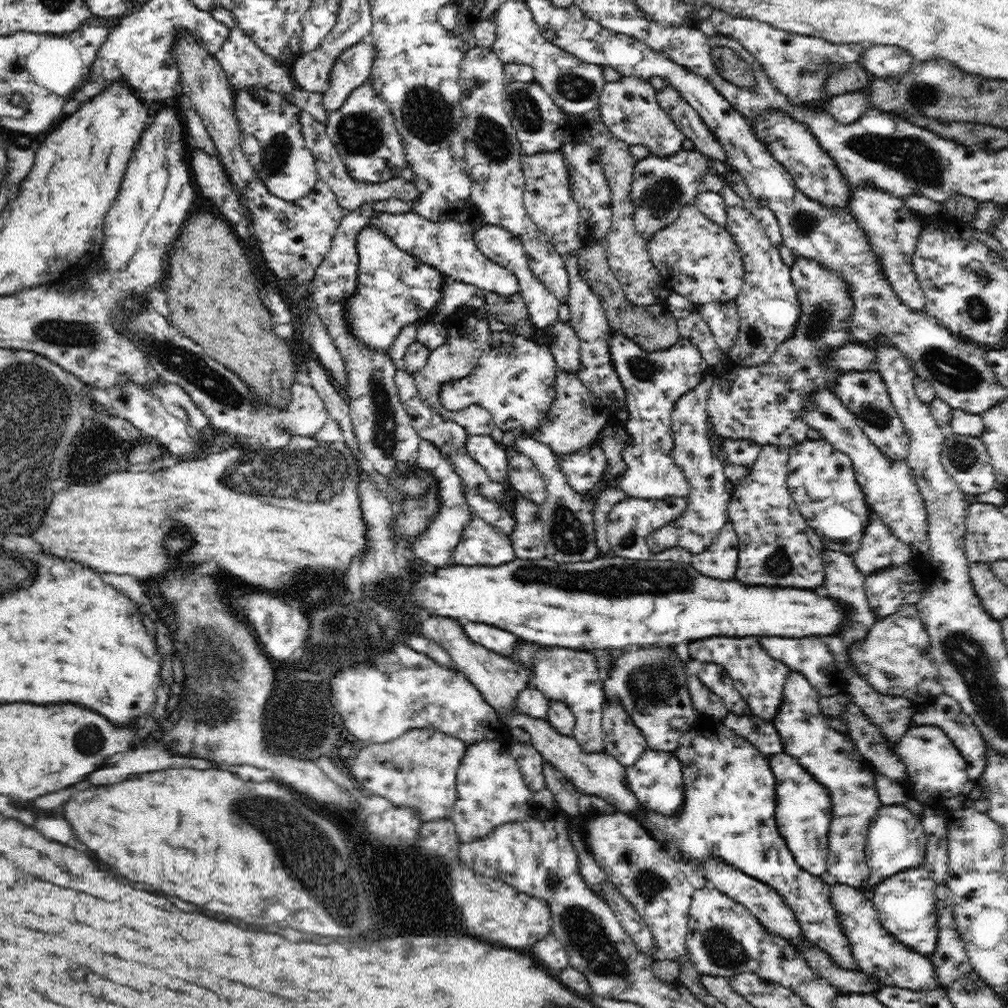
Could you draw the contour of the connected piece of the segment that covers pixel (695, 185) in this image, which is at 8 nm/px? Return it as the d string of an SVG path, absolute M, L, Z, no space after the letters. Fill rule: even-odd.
M696 148L683 149L669 156L648 155L636 162L631 182L631 201L634 203L633 224L636 233L649 242L656 233L673 225L688 204L694 204L696 195L701 191L703 176L711 171L707 160L710 159Z

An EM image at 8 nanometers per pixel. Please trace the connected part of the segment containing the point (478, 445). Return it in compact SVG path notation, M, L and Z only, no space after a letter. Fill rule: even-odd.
M469 435L466 449L470 457L474 457L480 465L484 466L490 479L506 480L508 460L513 454L508 445L494 441L490 435Z

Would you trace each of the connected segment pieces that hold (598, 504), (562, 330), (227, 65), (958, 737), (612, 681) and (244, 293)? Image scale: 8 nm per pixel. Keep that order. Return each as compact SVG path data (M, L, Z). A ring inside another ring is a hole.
M613 486L602 491L593 506L596 545L603 555L610 555L611 551L606 532L608 514L612 511L614 504L622 501L626 497L624 490Z
M558 321L550 326L553 343L548 346L555 364L563 371L577 374L579 366L579 338L574 327L567 322Z
M216 1L216 6L214 6L209 17L231 28L230 38L224 42L224 45L222 45L222 48L220 48L218 52L214 53L214 56L216 56L218 62L222 63L222 69L226 71L228 81L230 81L230 84L236 90L249 87L250 85L268 87L270 90L285 95L291 102L298 105L301 110L312 115L316 121L320 121L321 123L327 122L328 112L326 112L326 109L323 107L323 93L306 92L296 87L296 81L291 77L290 72L288 73L288 71L280 67L277 59L266 54L263 50L260 50L259 46L250 37L238 30L238 26L234 24L235 16L233 11L226 9L226 7L222 7L220 2Z
M943 692L935 698L934 702L932 702L926 710L916 712L911 727L916 726L939 726L939 728L953 740L955 746L959 748L959 752L961 752L966 759L966 762L968 762L969 768L967 769L967 773L969 774L970 781L978 782L978 780L985 774L989 747L984 741L982 734L979 732L979 729L976 727L976 724L972 721L972 718L965 714L960 707L960 703L950 697L950 695Z
M688 643L672 646L633 647L630 652L620 654L616 666L604 681L604 698L620 699L641 730L650 750L675 752L678 742L688 730L703 723L702 717L694 710L686 675L681 669L677 654L687 654Z
M192 211L186 219L182 234L170 250L168 270L163 274L160 288L164 288L168 297L168 319L174 327L180 328L186 336L198 342L208 356L236 373L256 395L258 405L274 405L283 409L291 399L298 364L294 360L293 349L288 348L285 341L273 331L269 310L258 296L255 270L241 241L226 219L218 218L209 211Z

